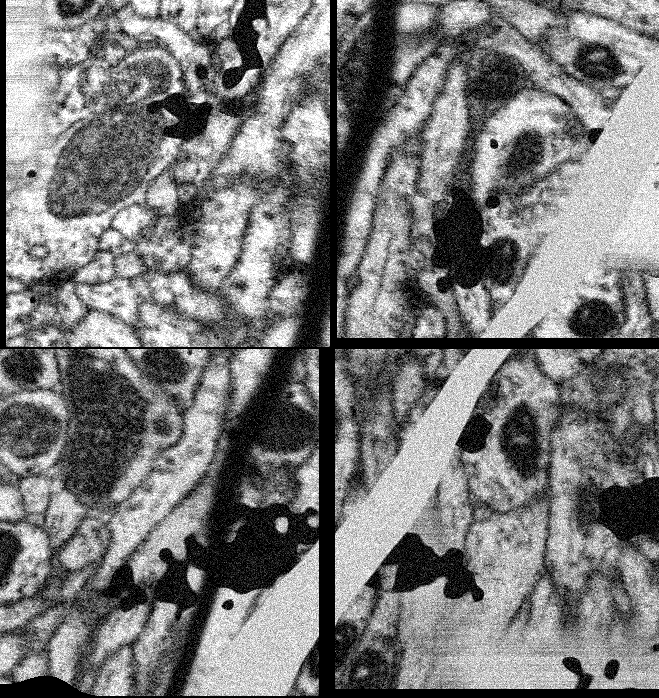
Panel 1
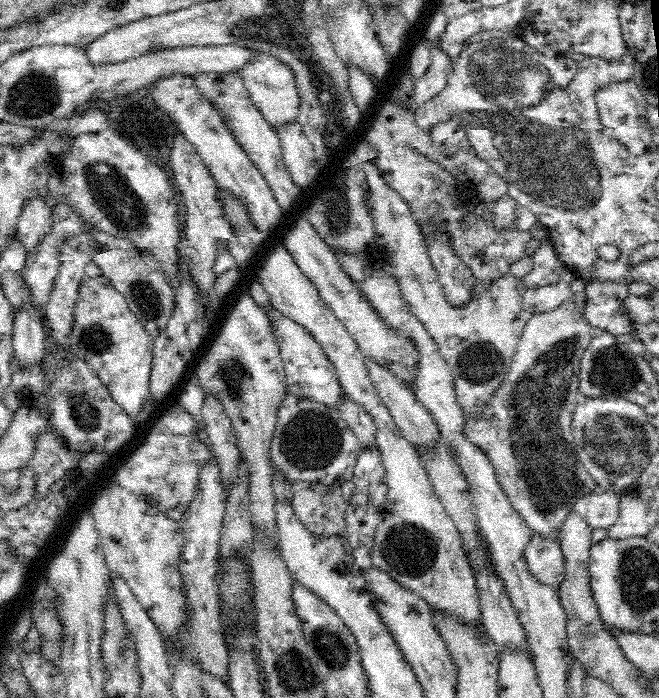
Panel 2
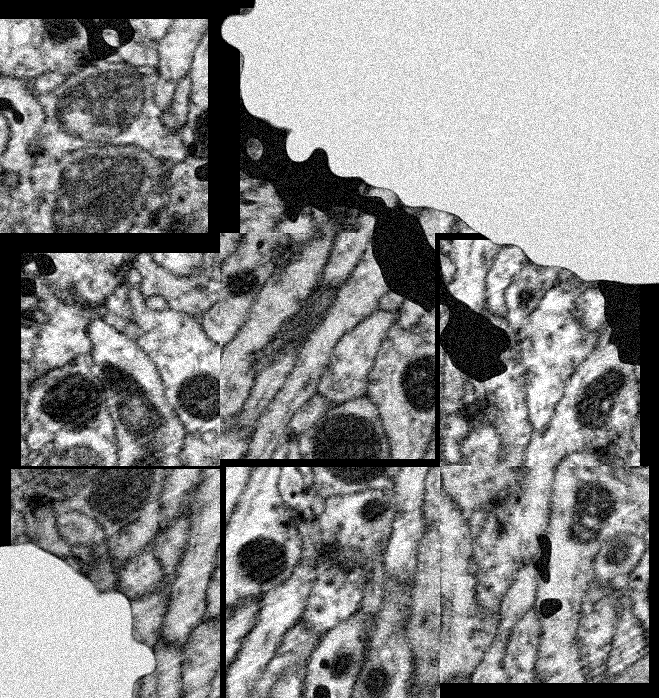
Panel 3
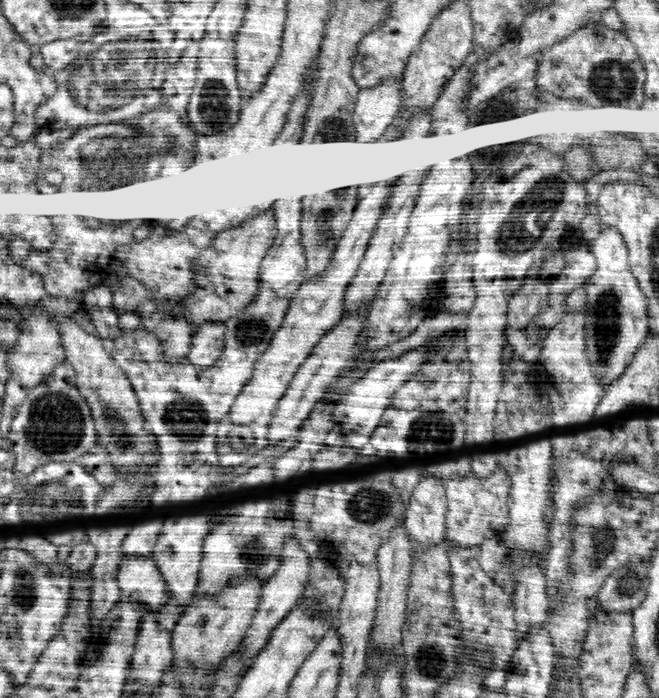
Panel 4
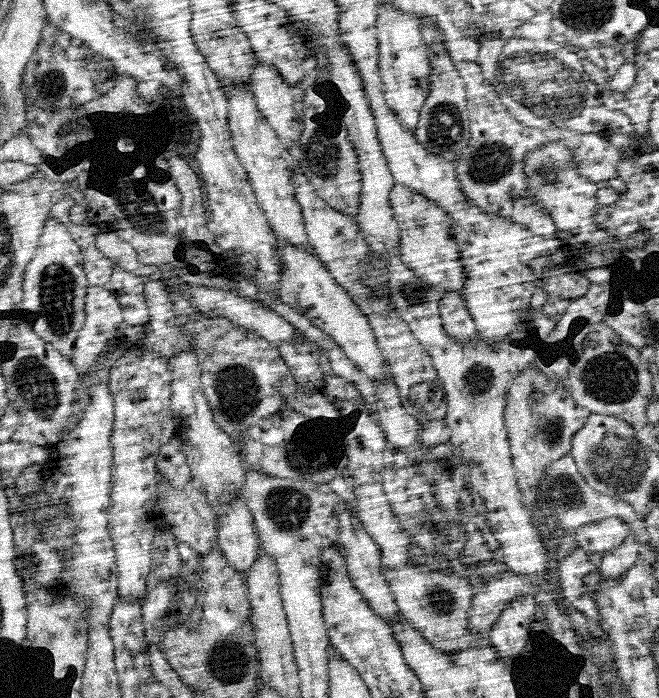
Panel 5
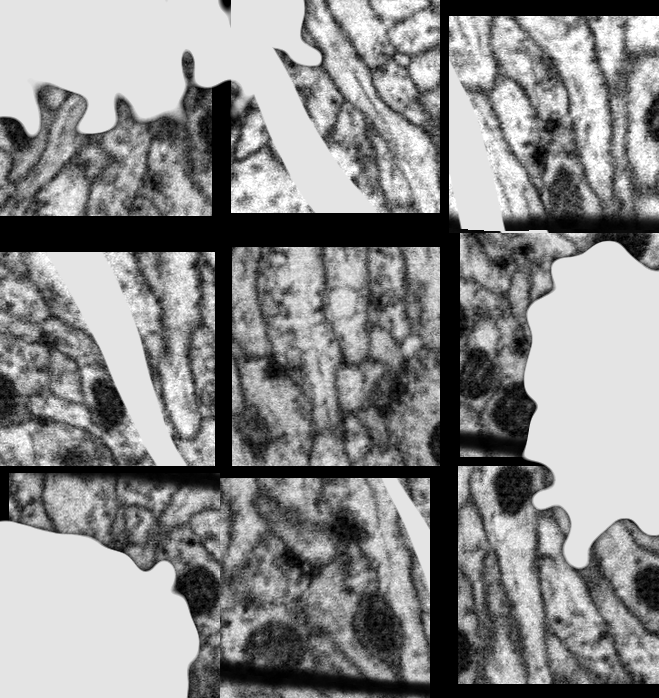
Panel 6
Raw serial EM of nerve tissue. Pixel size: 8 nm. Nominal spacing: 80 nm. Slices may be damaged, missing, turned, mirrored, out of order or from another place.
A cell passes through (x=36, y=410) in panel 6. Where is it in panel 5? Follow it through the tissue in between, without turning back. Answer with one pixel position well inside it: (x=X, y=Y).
(x=317, y=407)

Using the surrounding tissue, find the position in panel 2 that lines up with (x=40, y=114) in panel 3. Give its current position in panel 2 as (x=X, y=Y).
(x=571, y=87)

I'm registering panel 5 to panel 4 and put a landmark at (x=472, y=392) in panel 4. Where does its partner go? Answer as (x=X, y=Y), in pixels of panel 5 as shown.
(x=191, y=345)

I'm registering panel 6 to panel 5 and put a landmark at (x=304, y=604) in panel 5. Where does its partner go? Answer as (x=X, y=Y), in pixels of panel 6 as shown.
(x=524, y=592)

